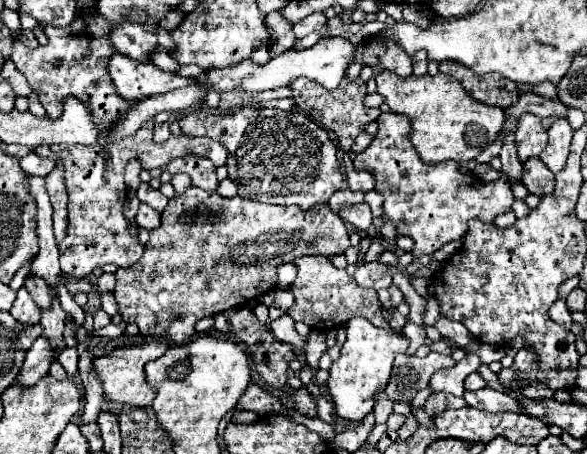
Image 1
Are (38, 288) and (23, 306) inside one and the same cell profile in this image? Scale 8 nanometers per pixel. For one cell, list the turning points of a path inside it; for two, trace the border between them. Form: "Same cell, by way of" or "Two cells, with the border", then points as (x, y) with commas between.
Two cells, with the border (24, 286), (28, 290), (28, 293), (30, 293), (31, 298), (34, 300), (34, 303), (36, 303), (38, 309), (41, 312)

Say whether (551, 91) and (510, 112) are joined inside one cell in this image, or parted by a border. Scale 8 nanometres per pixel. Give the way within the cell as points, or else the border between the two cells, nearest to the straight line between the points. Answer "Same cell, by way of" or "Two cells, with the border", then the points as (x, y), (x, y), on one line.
Two cells, with the border (528, 90), (532, 91), (532, 93), (541, 95), (546, 99), (558, 100)

